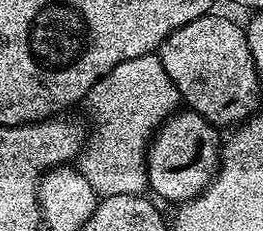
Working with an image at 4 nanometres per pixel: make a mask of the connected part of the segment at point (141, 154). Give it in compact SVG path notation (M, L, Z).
M156 54L123 61L119 65L115 65L115 69L107 72L91 88L87 96L88 103L89 119L93 122L93 131L91 127L79 156L79 170L87 179L87 185L91 185L91 189L101 197L142 194L149 182L147 148L157 128L179 107L179 96L171 77L167 77L167 69L163 69L161 60Z

